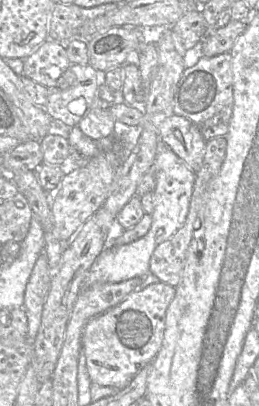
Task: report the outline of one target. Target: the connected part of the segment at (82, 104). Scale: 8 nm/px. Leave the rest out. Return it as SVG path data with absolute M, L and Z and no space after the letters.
M71 65L76 83L68 88L48 88L47 113L64 129L78 125L87 113L101 104L98 90L104 73L90 65Z

